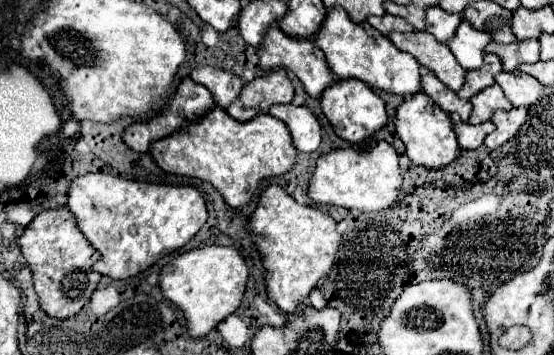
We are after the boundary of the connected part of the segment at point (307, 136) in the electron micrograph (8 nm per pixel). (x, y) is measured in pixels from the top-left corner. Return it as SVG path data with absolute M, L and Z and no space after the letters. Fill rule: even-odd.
M272 105L270 115L278 117L290 131L292 143L300 153L312 153L320 145L320 123L318 119L306 109L288 105Z

